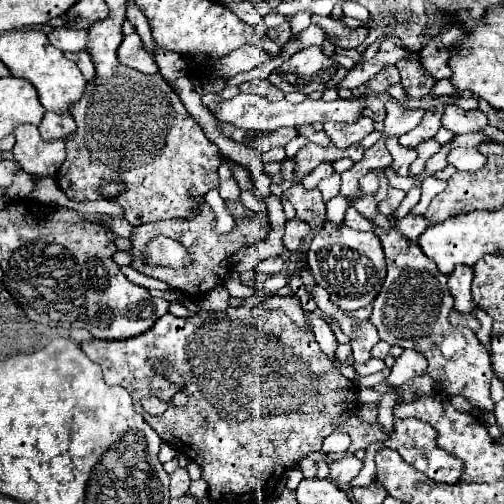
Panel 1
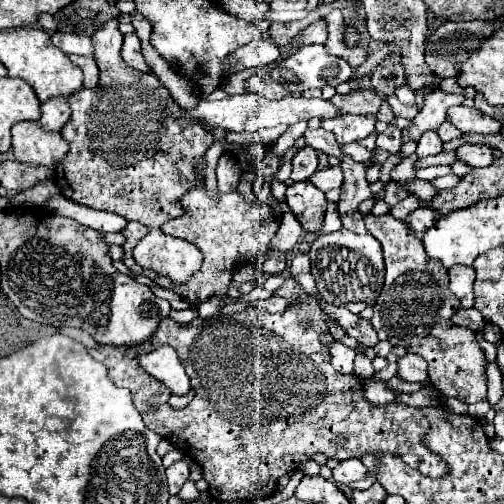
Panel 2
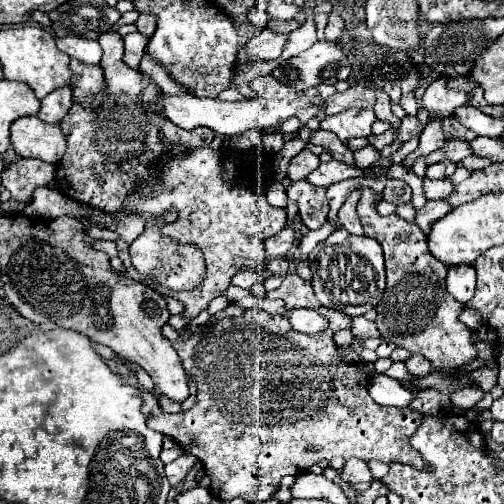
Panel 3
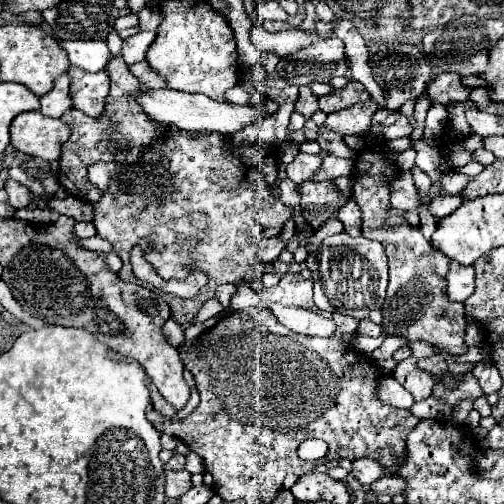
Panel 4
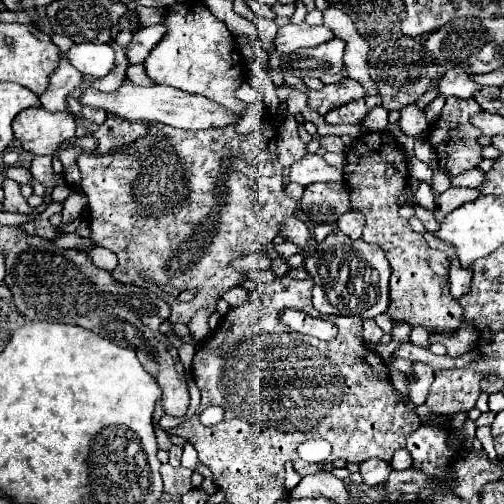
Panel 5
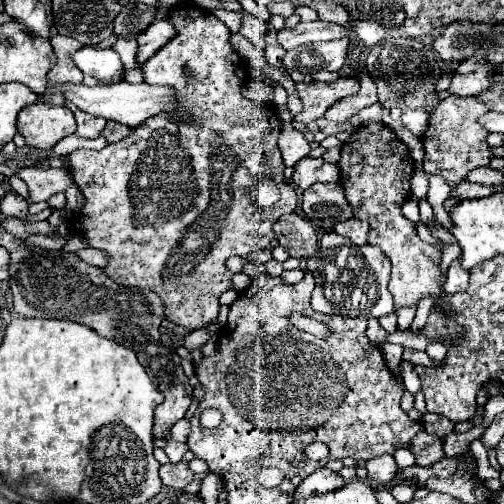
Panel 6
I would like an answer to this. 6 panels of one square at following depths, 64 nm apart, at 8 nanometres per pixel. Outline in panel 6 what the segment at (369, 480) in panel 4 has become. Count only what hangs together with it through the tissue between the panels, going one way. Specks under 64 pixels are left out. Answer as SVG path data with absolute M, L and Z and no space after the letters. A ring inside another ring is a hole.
M384 454L380 458L372 458L366 462L366 470L368 470L368 478L378 482L378 484L388 484L396 478L398 474L398 464L394 460L392 454Z

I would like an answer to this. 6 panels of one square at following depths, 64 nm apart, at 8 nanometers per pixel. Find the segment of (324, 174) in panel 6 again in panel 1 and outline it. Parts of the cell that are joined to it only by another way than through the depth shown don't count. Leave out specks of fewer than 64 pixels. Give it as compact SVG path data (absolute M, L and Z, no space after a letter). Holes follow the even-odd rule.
M306 144L298 154L296 154L296 176L306 178L320 162L328 160L328 162L334 162L338 158L338 150L336 146L318 146L318 144Z

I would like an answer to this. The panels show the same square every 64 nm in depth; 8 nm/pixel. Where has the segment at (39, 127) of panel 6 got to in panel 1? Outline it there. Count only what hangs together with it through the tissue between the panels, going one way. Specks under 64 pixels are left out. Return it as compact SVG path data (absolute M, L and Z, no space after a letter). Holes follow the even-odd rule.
M20 124L14 128L16 144L12 148L22 170L34 176L54 176L64 162L64 140L44 140L34 124Z

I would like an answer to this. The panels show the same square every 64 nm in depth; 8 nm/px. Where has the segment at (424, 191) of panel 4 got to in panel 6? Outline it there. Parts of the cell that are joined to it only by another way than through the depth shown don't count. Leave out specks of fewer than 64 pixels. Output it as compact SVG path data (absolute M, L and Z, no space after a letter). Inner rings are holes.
M420 200L420 222L428 228L434 226L434 212L432 212L432 206L426 202L426 200Z

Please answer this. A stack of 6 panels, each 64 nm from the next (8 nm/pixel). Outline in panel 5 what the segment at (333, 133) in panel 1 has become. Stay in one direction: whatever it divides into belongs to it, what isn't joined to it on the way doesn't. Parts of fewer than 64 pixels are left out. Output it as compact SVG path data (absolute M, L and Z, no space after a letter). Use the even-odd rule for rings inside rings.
M366 94L364 100L352 100L352 104L342 104L340 108L334 108L324 118L328 124L358 124L366 116L366 112L380 104L378 94Z

